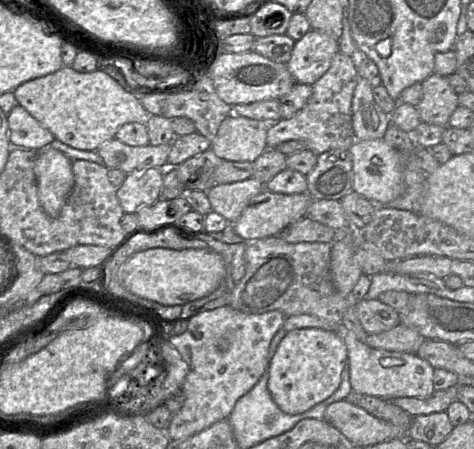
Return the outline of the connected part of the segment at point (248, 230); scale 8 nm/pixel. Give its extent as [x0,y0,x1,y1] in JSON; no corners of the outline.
[229,189,312,240]

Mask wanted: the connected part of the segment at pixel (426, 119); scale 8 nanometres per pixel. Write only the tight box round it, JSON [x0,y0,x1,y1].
[416,73,458,126]

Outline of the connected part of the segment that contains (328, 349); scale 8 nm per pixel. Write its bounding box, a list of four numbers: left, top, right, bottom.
[267,328,347,414]

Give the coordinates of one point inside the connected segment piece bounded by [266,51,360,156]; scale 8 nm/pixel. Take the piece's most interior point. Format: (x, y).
(325, 122)

